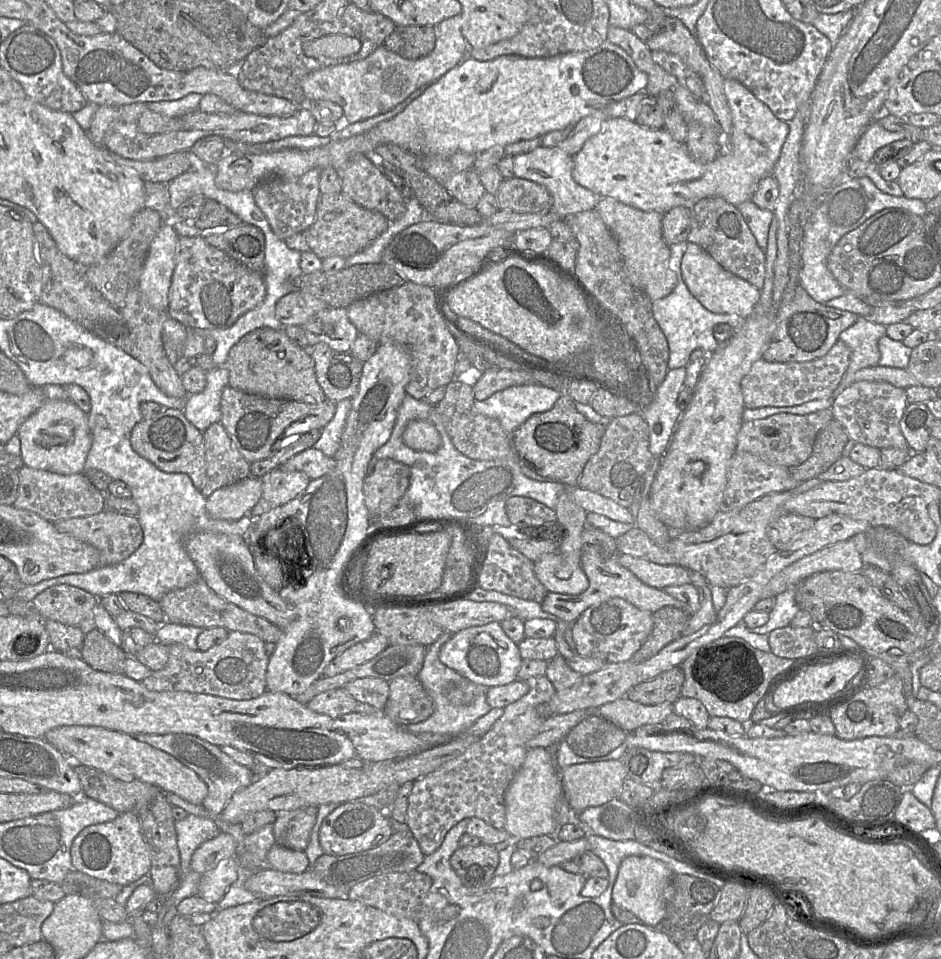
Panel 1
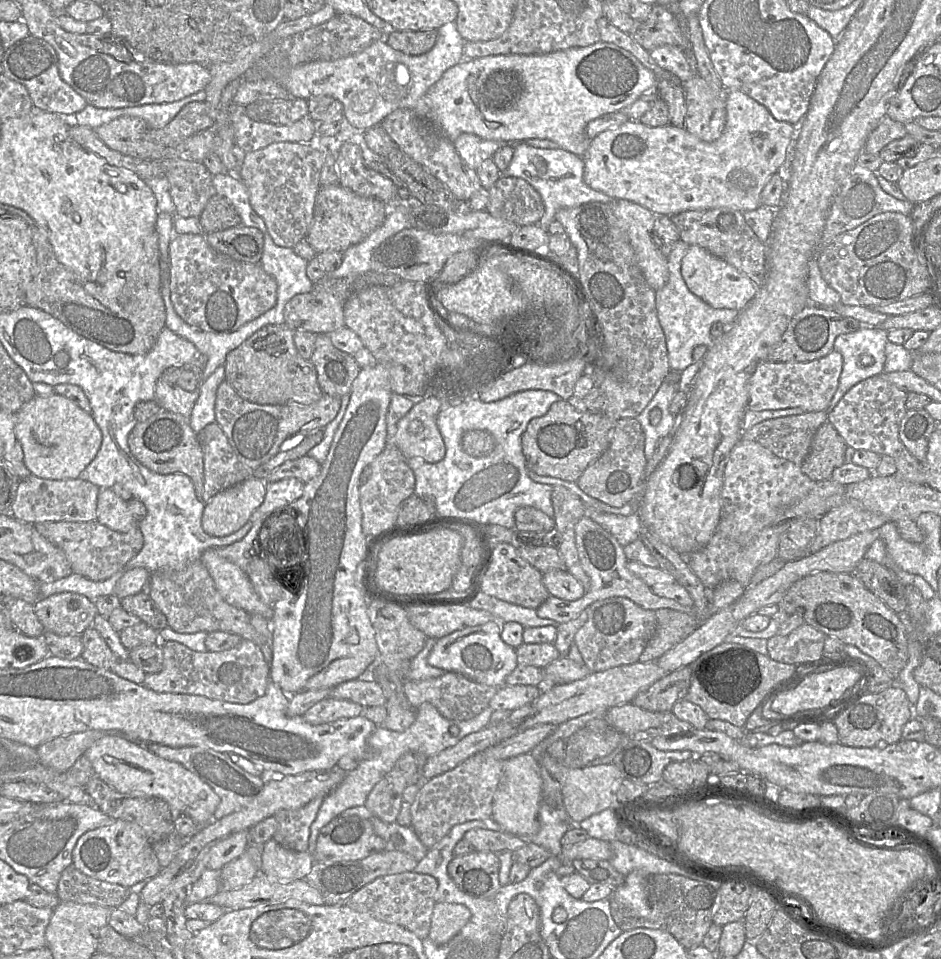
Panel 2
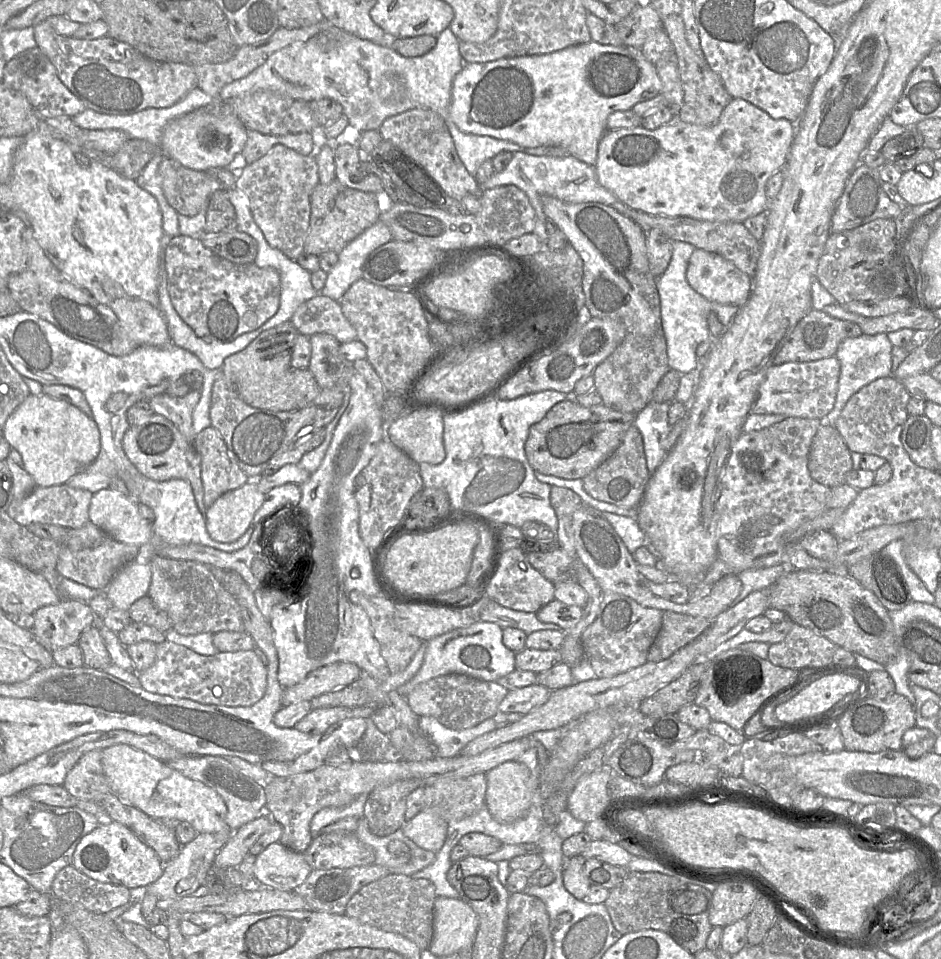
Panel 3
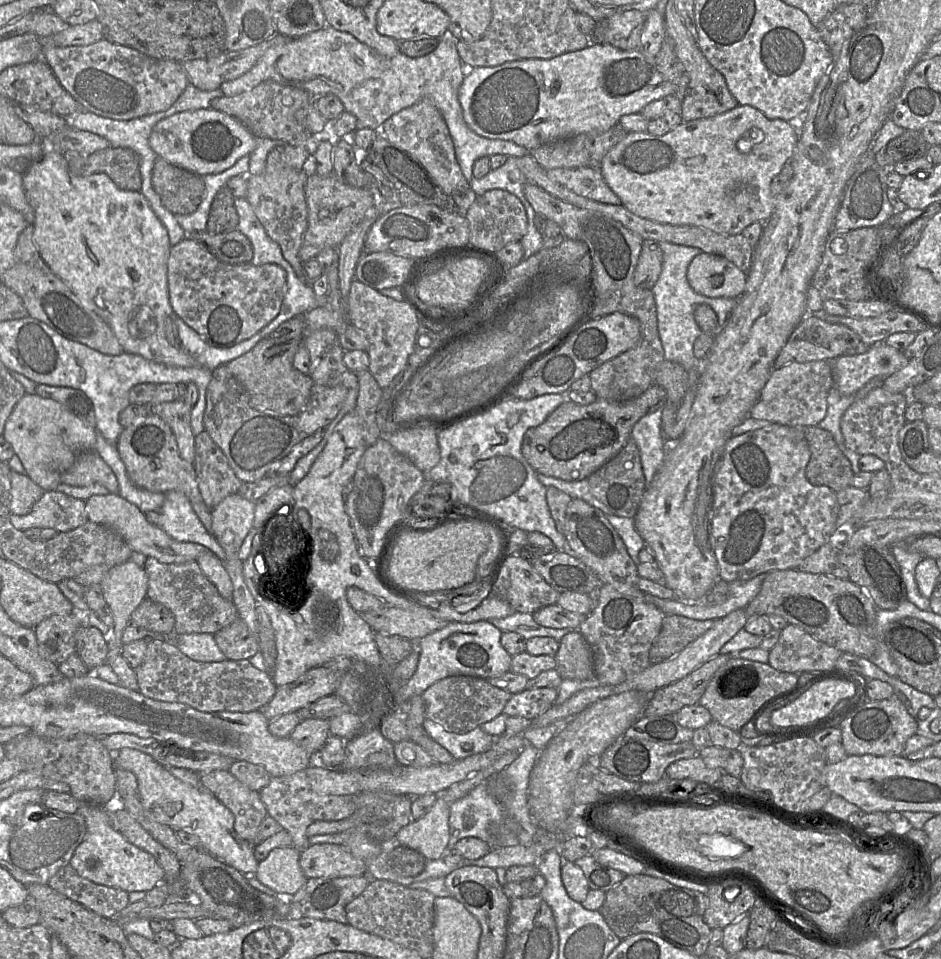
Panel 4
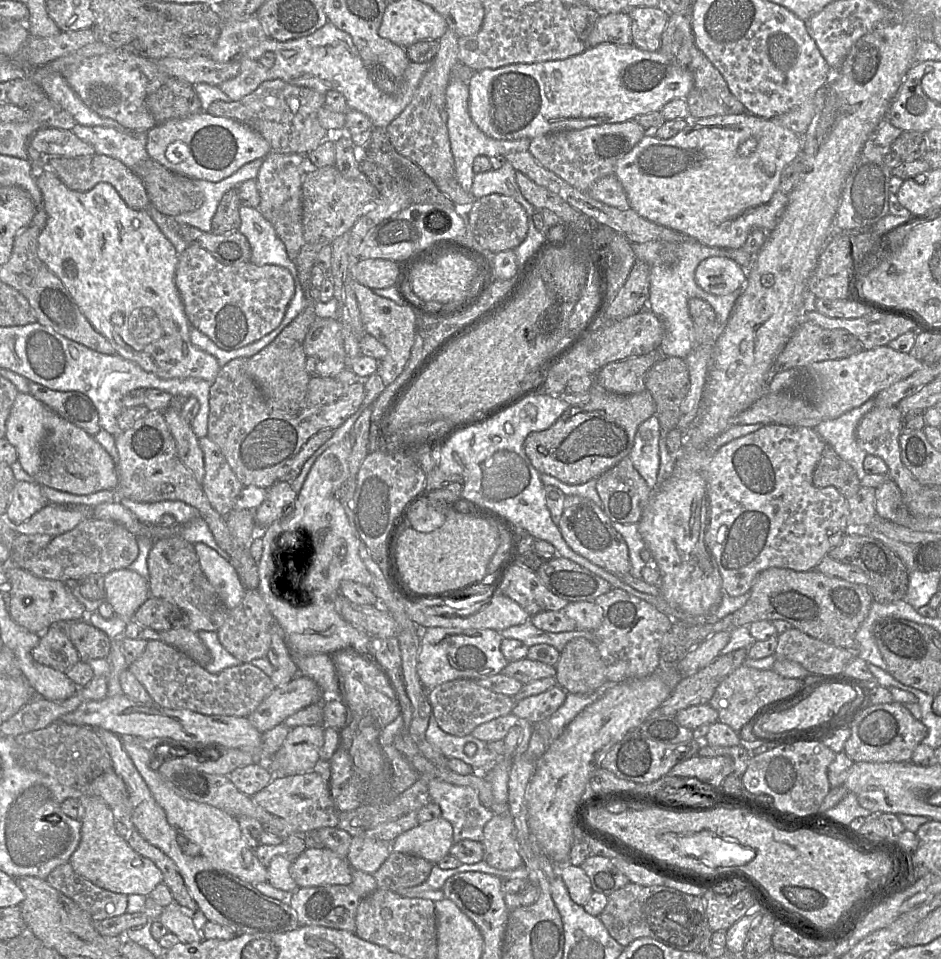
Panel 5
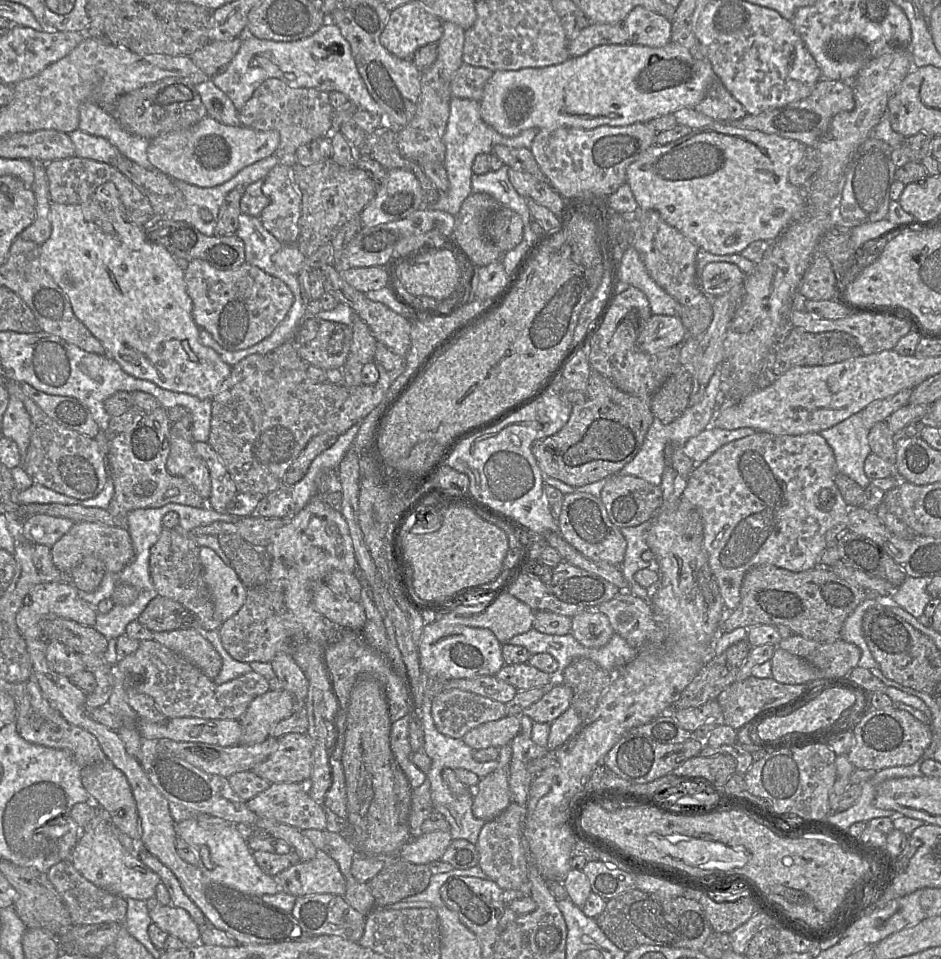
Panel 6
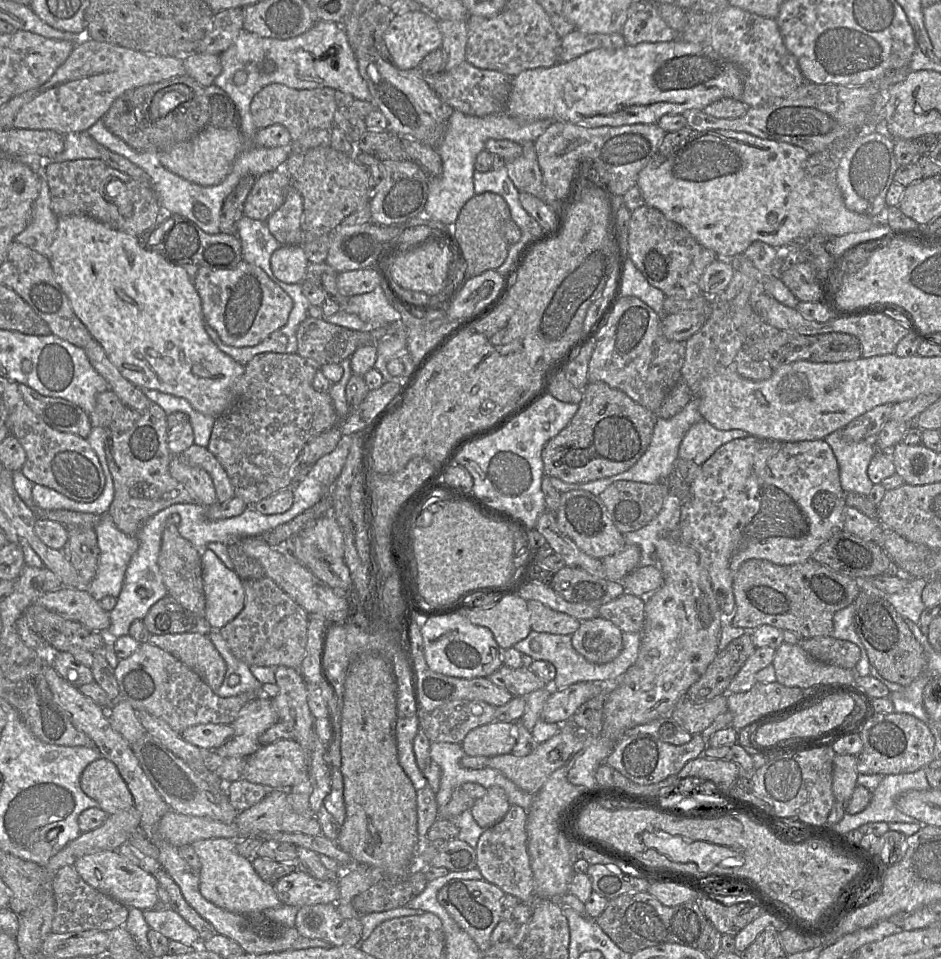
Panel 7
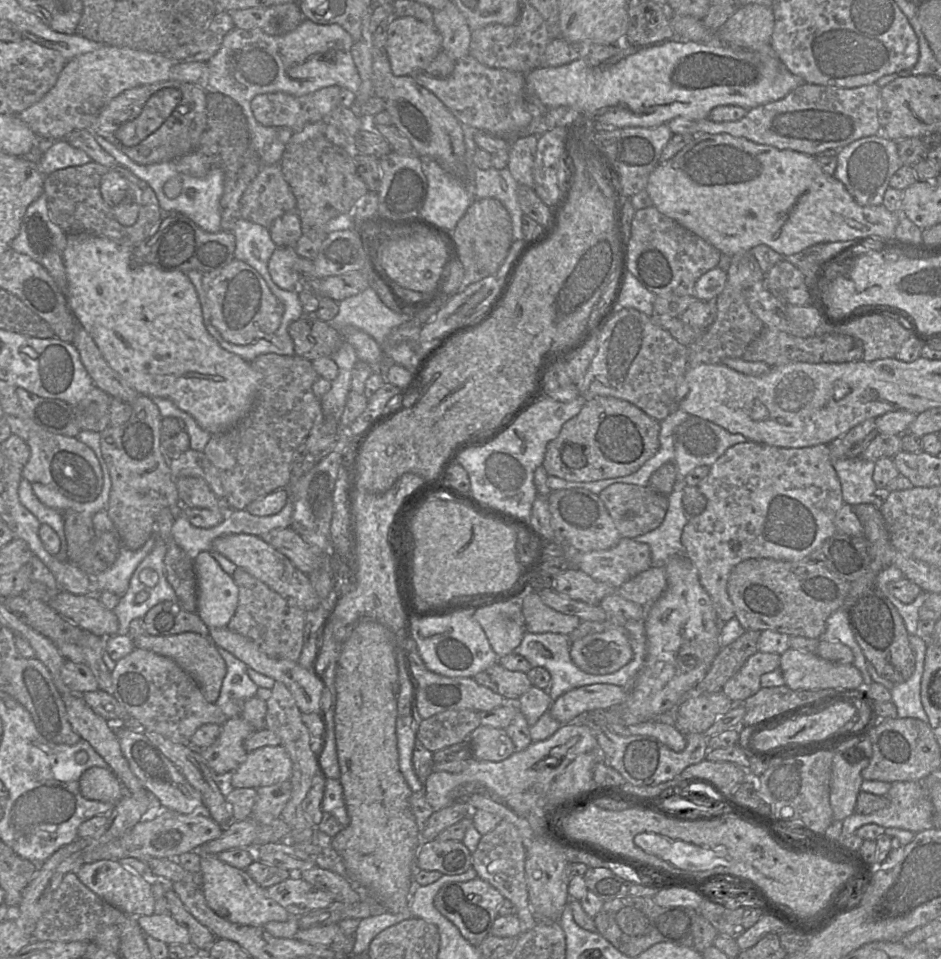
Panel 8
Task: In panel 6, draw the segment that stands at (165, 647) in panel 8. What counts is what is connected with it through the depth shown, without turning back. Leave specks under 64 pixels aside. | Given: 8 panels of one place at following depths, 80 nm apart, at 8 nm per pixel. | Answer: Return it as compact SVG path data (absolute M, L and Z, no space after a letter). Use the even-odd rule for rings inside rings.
M200 630L154 632L153 640L185 658L213 680L222 669L221 656Z

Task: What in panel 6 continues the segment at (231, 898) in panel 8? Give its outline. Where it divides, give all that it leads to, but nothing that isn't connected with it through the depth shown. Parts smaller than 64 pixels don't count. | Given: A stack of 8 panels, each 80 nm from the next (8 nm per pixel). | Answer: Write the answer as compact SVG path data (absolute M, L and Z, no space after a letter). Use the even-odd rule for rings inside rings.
M169 803L171 816L175 822L175 831L178 838L183 839L196 852L199 857L198 867L211 881L226 883L238 887L248 893L256 895L272 895L278 892L275 879L266 874L256 863L253 851L244 839L244 830L240 830L236 824L214 816L196 814L182 806Z

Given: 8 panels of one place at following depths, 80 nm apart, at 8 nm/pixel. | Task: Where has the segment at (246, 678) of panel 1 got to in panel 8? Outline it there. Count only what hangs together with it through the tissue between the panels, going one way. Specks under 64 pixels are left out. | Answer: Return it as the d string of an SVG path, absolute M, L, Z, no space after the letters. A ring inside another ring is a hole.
M135 648L130 654L116 662L112 671L113 696L136 720L137 728L154 731L172 742L190 745L195 731L203 724L223 725L228 719L215 704L208 702L198 683L174 660L155 652Z

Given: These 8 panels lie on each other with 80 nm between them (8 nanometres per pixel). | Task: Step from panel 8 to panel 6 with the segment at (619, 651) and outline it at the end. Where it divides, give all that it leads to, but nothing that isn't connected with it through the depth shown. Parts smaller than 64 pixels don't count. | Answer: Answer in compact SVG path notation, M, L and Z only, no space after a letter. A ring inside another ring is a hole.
M586 609L572 617L571 634L584 647L600 648L610 641L614 630L606 615L597 609Z

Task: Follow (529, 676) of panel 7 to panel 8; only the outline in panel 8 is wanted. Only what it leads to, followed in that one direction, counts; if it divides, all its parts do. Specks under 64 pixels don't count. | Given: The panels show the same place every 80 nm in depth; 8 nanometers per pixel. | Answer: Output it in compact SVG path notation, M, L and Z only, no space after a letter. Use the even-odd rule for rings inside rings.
M499 660L498 663L477 673L473 679L478 684L503 696L507 702L517 703L517 699L532 686L527 673L510 671L503 667Z

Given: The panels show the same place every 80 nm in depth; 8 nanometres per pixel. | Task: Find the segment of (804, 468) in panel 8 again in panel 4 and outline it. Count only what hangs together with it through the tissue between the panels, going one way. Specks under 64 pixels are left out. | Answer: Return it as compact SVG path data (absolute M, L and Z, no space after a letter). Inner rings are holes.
M772 423L764 428L733 436L727 442L715 478L713 517L710 527L711 547L717 559L720 579L726 582L745 581L774 570L797 569L805 558L813 554L826 542L835 541L836 535L838 535L836 531L836 521L839 512L836 492L828 486L817 486L808 481L806 477L806 467L810 460L810 456L811 452L809 444L804 436L804 431L800 429L800 427L791 427L777 423Z

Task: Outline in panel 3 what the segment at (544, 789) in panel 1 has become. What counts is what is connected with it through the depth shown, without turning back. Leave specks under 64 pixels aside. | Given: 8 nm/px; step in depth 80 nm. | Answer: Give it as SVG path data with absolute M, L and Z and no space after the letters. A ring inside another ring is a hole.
M507 761L486 774L486 806L499 823L512 823L531 806L530 770L519 761Z

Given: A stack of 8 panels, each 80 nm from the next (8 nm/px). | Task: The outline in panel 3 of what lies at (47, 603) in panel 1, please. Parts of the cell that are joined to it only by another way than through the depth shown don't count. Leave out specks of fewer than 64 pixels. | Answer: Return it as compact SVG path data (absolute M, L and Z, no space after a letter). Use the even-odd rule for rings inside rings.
M62 597L57 604L43 606L32 616L33 634L51 653L78 643L83 631L97 621L88 603L71 597Z

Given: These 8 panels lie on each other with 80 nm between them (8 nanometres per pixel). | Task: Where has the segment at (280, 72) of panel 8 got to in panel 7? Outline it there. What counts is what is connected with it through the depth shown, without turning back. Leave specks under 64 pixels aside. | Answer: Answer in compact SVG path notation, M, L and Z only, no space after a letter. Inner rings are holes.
M317 21L305 33L289 39L261 37L247 30L242 30L236 40L220 54L220 61L222 65L222 71L214 79L214 85L224 90L237 107L241 117L240 131L245 138L246 148L252 148L252 153L255 155L255 159L251 162L259 162L259 164L261 163L262 169L262 163L266 163L266 161L270 164L273 164L274 162L281 163L281 169L283 169L283 166L289 156L288 146L266 148L257 146L253 143L253 137L255 136L258 128L253 122L250 104L253 97L263 87L273 83L282 84L297 90L330 87L334 90L339 90L350 94L354 97L354 99L372 101L367 83L359 73L355 54L349 44L347 34L343 27L335 22ZM238 71L246 73L246 81L243 84L236 84L234 82L234 75Z

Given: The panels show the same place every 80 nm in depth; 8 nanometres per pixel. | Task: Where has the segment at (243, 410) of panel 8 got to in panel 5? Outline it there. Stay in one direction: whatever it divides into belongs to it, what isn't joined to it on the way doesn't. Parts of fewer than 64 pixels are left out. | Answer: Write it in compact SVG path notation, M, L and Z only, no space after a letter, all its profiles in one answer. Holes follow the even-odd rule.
M46 168L36 175L36 183L41 190L43 207L47 213L46 226L38 236L38 256L48 269L61 280L80 311L91 323L94 329L110 341L118 355L138 364L145 371L151 372L160 378L198 378L214 382L221 366L214 356L197 348L190 340L191 324L185 313L184 304L175 283L176 266L178 261L177 251L162 233L148 211L130 208L115 188L106 182L98 183L91 190L86 192L74 191L67 188L53 171Z

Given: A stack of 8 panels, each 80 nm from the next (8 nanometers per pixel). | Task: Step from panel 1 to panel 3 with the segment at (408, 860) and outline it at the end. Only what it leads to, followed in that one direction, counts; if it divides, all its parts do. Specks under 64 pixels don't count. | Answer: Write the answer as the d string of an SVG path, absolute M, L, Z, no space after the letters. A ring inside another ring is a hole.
M377 864L345 869L312 870L306 880L293 891L305 900L311 910L345 914L345 907L353 895L364 886L390 873L389 869Z

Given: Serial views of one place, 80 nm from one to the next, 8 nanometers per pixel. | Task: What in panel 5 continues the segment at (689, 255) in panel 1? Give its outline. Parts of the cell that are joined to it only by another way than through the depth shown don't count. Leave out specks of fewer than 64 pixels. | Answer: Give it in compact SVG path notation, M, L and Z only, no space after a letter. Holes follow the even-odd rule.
M715 256L701 261L694 277L705 292L723 296L740 292L746 283L747 272L732 259Z

